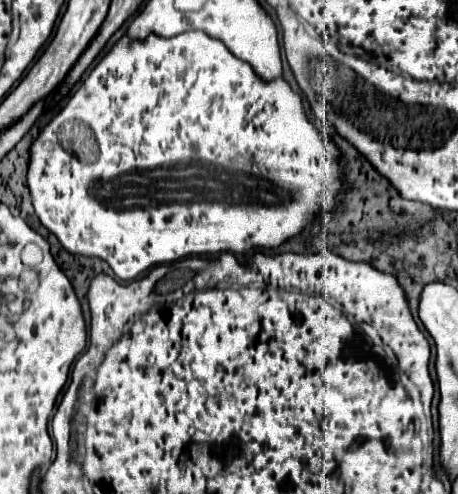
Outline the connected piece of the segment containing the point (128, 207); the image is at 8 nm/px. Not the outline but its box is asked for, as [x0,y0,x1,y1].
[26,30,350,280]

